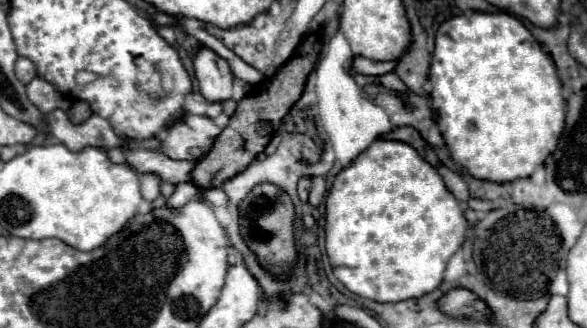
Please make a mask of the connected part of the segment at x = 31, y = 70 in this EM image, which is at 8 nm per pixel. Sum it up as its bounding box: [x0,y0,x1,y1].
[16,58,36,84]

